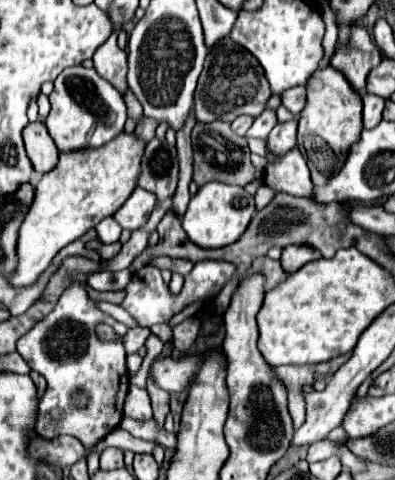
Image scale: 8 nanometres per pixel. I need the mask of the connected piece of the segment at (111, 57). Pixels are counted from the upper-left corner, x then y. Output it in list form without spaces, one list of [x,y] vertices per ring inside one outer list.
[[[116,27],[112,31],[112,35],[108,37],[108,41],[102,45],[102,49],[98,49],[98,53],[94,55],[94,69],[98,71],[100,77],[110,81],[120,91],[120,95],[126,95],[126,91],[128,91],[128,85],[126,85],[126,53],[116,43],[118,33],[120,33],[120,29]]]

